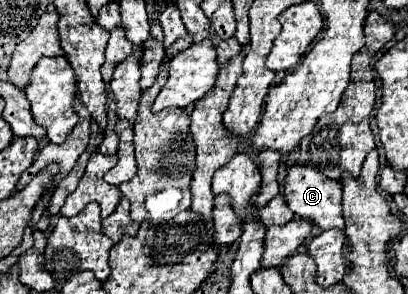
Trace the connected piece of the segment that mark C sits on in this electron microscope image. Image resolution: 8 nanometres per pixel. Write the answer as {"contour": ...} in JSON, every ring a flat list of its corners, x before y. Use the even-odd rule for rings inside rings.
{"contour":[[291,167,285,177,285,199,289,203,289,209,303,217,309,219,315,227,343,227,345,219,341,213,341,183,335,179,325,177,323,173,311,169,311,167]]}

